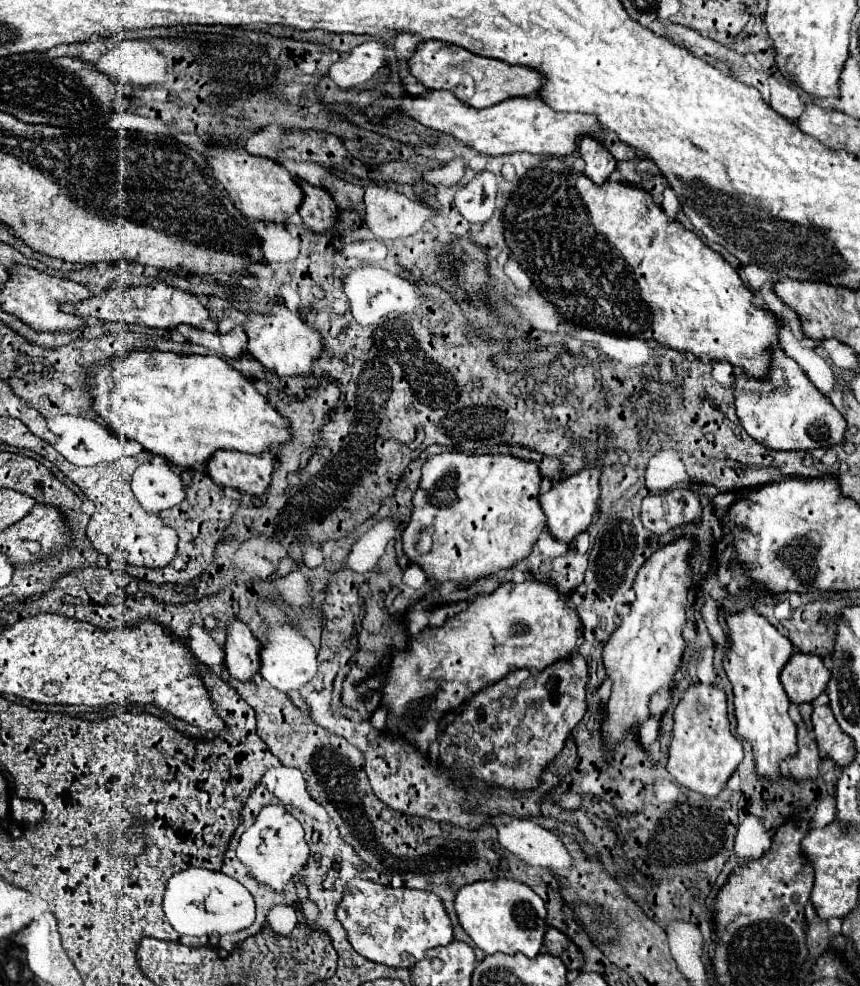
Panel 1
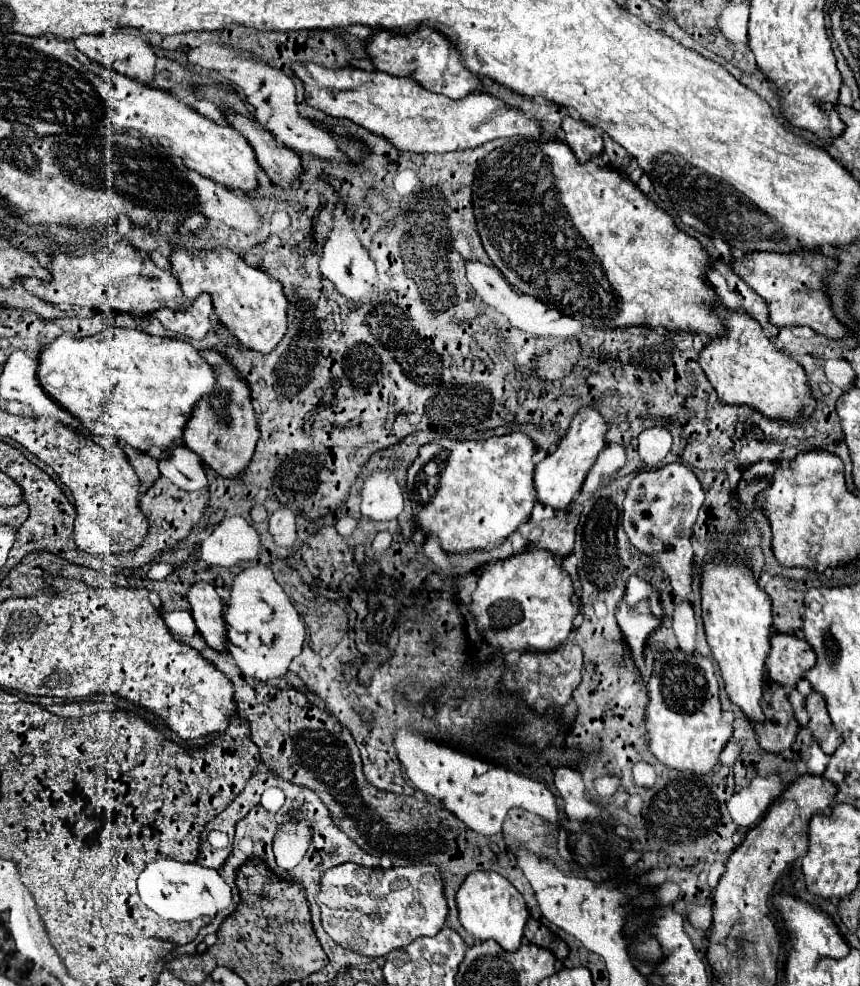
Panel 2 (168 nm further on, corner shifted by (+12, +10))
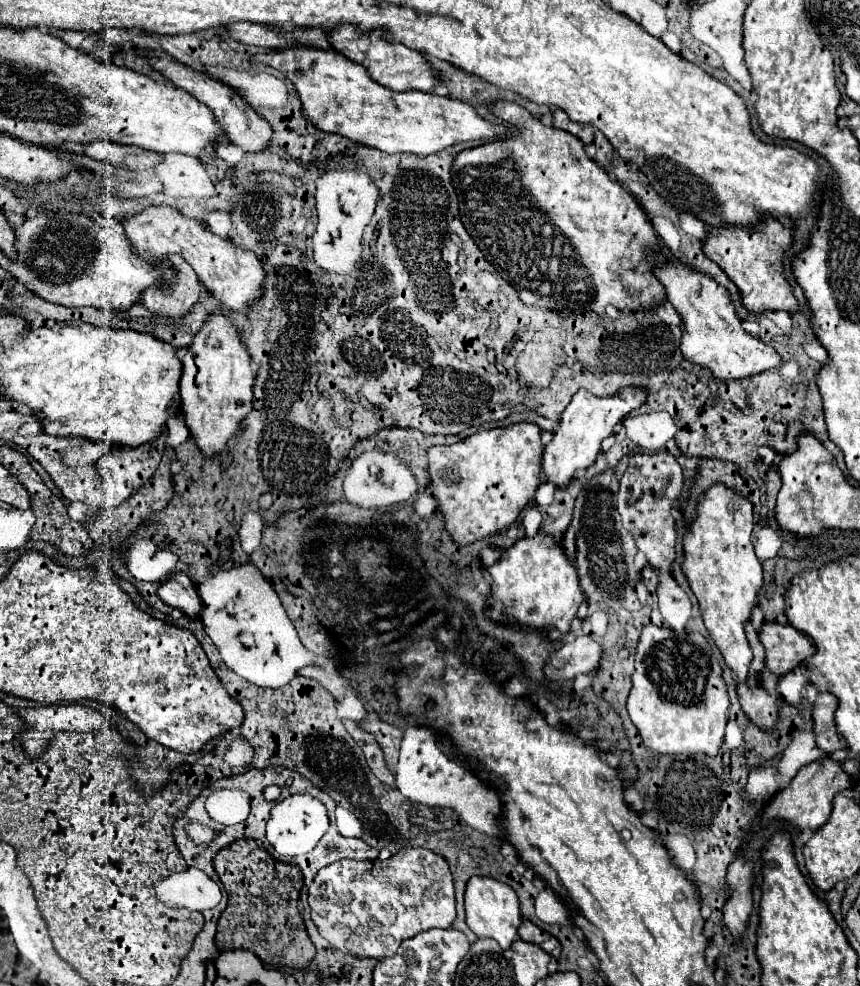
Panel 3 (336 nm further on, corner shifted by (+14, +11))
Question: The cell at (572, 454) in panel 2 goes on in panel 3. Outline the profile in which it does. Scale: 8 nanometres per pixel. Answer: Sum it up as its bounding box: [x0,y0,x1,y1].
[542,388,644,488]

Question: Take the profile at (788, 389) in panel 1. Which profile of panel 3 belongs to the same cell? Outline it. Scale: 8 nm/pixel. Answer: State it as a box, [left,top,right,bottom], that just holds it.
[654,260,782,382]

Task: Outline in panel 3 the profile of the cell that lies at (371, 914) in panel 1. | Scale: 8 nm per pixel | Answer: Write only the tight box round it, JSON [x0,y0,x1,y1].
[308,848,456,958]

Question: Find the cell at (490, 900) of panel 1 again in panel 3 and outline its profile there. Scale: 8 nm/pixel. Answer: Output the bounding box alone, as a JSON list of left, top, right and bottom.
[464,876,522,948]

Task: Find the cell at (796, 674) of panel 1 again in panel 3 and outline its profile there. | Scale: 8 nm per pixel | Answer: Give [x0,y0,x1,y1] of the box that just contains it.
[760,622,816,676]

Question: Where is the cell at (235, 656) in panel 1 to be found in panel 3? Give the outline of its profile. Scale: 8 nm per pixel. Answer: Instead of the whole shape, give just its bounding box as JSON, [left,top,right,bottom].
[158,572,202,620]

